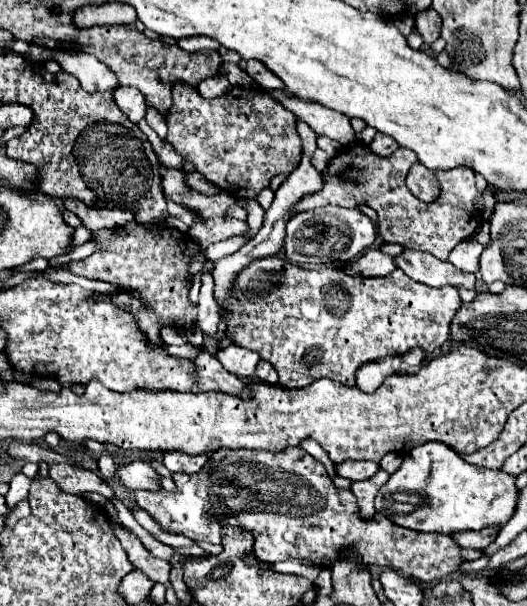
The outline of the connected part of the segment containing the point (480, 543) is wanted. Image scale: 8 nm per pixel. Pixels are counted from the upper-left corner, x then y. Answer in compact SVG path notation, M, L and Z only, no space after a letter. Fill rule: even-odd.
M481 529L479 533L455 533L451 535L461 547L469 549L485 549L489 543L495 541L499 529Z

